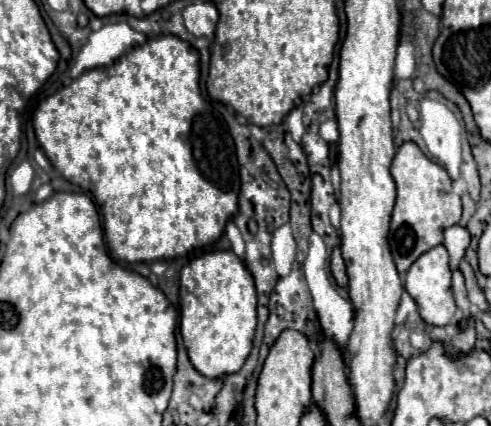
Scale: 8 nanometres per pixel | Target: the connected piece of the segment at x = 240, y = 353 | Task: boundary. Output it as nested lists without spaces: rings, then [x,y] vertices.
[[[232,250],[204,252],[180,270],[180,334],[200,374],[220,378],[242,368],[254,342],[256,304],[254,278]]]

